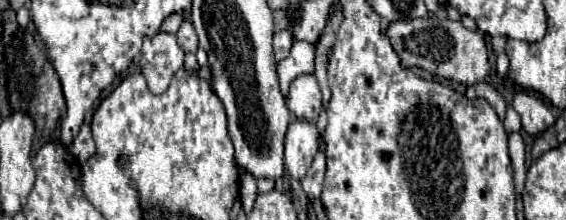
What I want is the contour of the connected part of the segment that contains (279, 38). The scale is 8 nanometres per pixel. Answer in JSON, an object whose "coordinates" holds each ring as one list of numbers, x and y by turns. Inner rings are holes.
{"coordinates":[[279,31,273,35,273,53,275,53,275,61,283,61,293,45,293,35,289,31]]}

